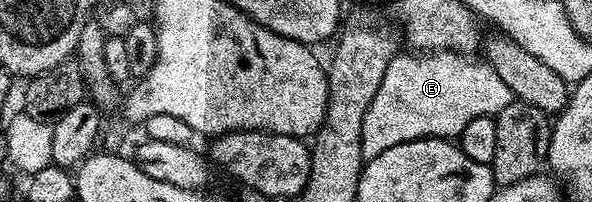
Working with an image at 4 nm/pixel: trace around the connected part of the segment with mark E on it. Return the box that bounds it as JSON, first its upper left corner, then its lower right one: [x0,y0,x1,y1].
[362,52,514,158]

